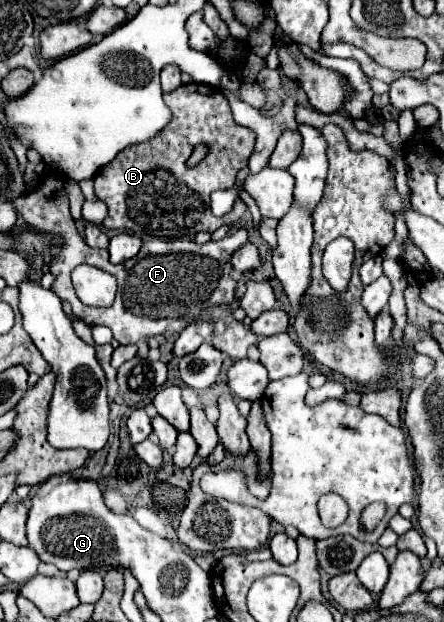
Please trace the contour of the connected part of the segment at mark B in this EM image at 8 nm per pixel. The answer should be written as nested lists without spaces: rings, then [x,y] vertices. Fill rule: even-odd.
[[[183,84],[177,90],[163,94],[163,100],[173,114],[169,126],[165,126],[157,138],[121,150],[121,154],[95,176],[95,194],[109,208],[103,226],[133,230],[135,234],[149,234],[165,240],[195,238],[195,234],[211,234],[223,224],[233,226],[245,216],[245,202],[237,200],[237,216],[229,214],[215,218],[209,208],[209,194],[235,186],[237,172],[247,166],[253,152],[255,134],[249,128],[235,124],[227,98],[219,88]],[[197,144],[207,146],[207,156],[197,166],[189,168],[187,158]]]

